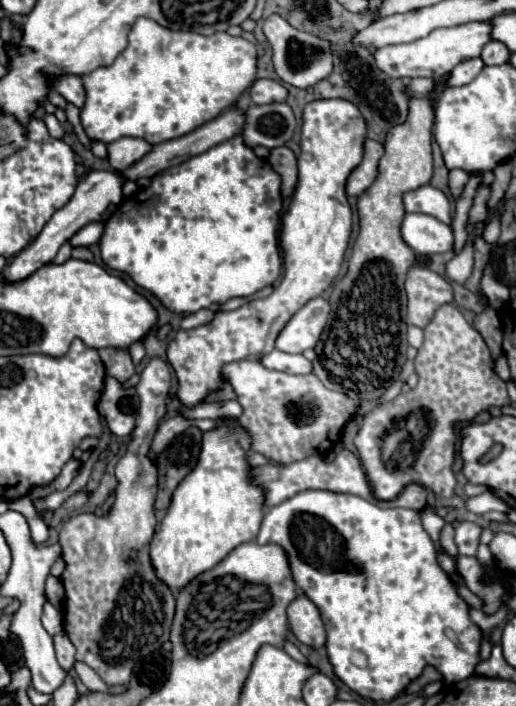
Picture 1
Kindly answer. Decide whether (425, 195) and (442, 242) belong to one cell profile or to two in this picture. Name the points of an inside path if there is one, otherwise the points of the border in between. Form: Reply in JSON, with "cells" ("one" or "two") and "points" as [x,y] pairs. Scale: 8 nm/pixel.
{"cells":"two","points":[[405,213],[429,214],[435,216],[438,220],[441,220],[442,222],[444,222],[444,224],[451,225]]}

